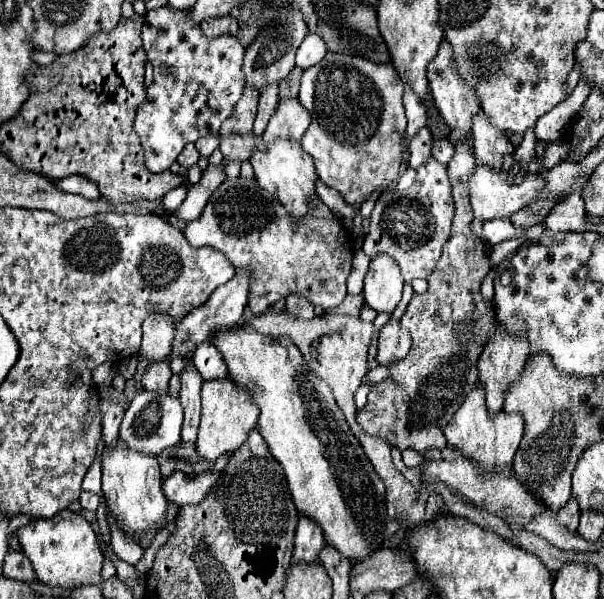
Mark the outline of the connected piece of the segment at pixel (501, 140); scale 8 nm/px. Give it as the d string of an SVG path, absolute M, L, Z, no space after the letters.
M484 115L478 117L478 121L474 121L472 139L476 161L494 171L502 167L504 155L514 153L514 145L510 143L510 139L500 129L494 129L494 125L490 125L490 121L486 121Z

